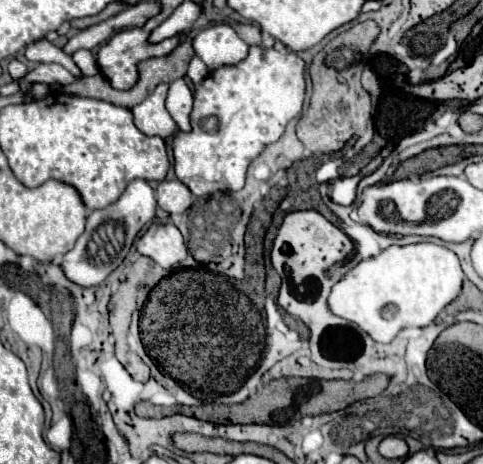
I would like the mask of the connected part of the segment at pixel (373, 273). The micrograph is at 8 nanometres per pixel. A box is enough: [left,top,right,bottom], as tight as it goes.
[327,242,463,342]

